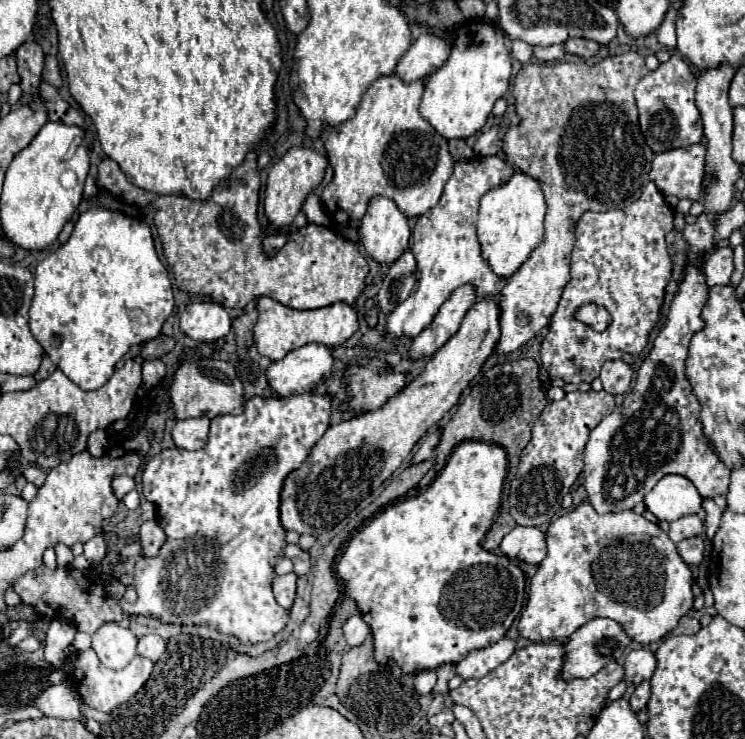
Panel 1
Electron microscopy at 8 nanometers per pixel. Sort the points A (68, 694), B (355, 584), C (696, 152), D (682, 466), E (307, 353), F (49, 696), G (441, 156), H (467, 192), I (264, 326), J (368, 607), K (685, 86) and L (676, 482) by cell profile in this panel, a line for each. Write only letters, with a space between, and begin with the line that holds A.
A F
B J
C
D
E
G
H
I
K
L

